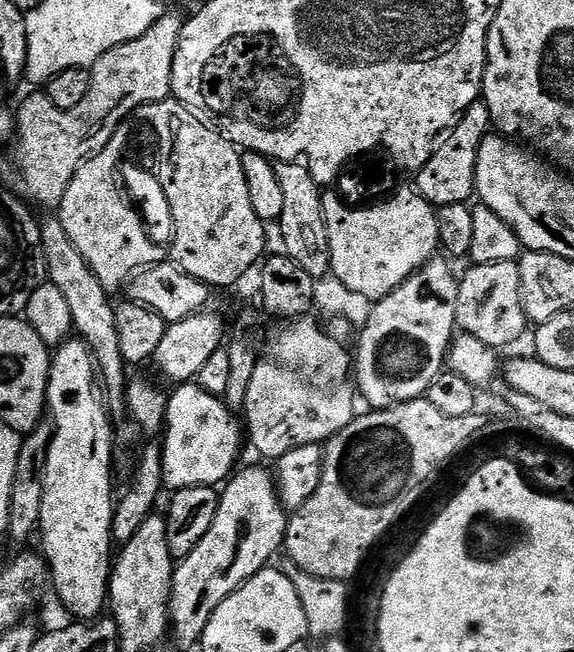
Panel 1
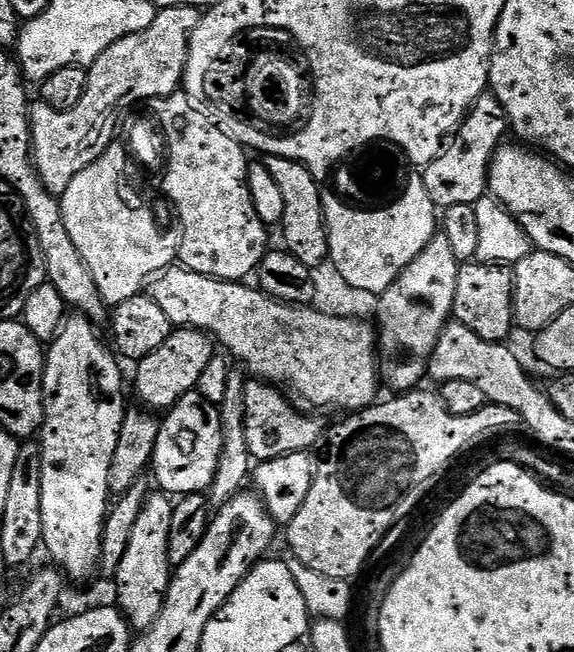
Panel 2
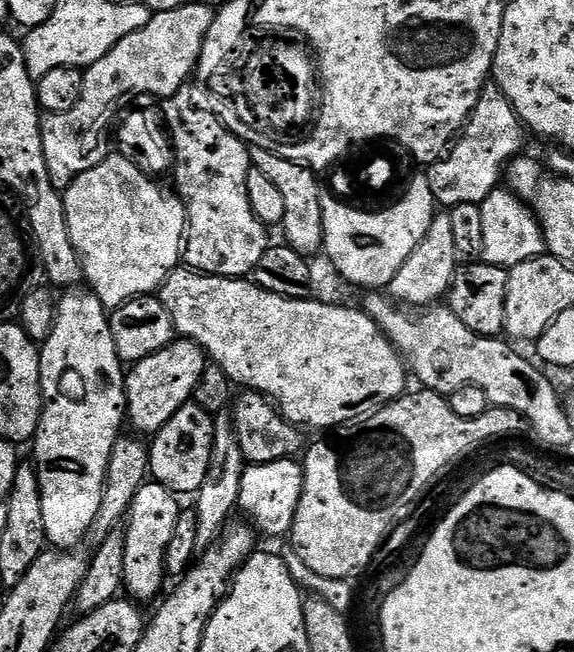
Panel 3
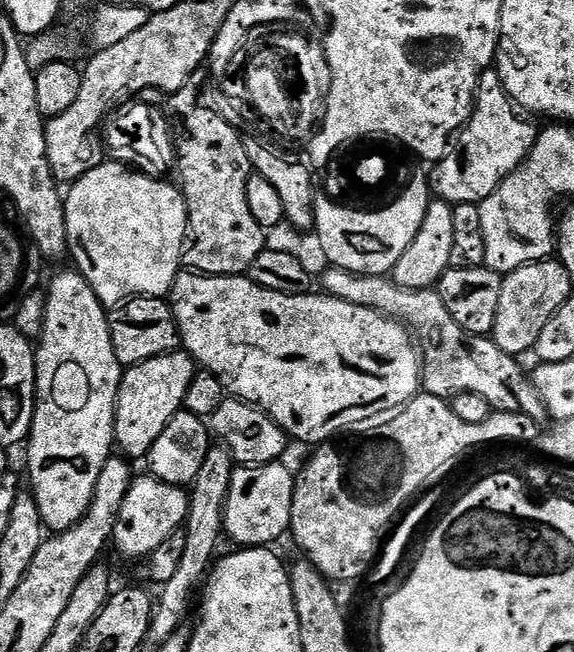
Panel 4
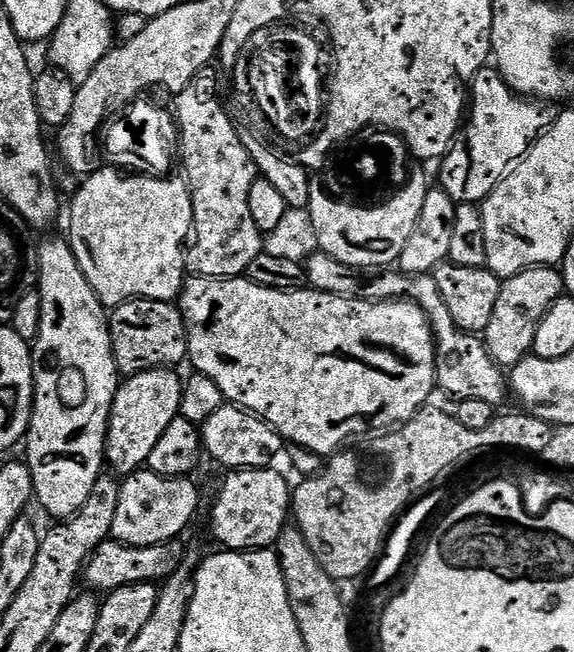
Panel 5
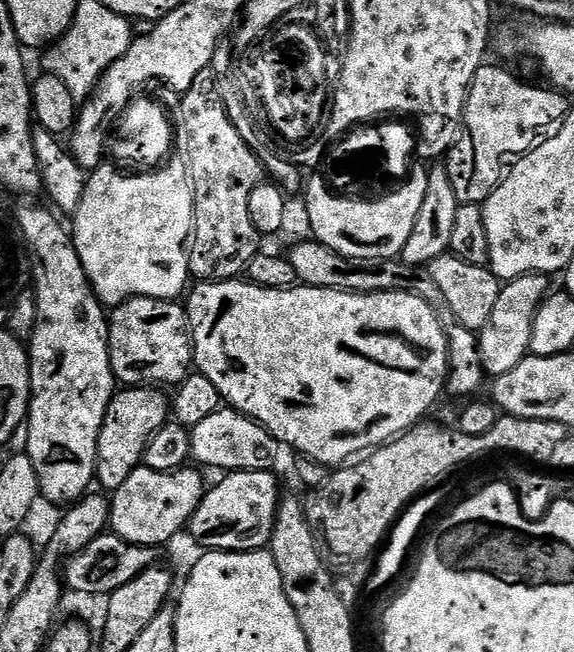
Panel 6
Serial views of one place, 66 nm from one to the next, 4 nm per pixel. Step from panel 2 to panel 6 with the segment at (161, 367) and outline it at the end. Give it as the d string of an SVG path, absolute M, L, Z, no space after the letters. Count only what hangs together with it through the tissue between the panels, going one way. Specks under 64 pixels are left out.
M128 386L112 397L102 430L98 434L96 480L104 490L115 490L144 462L146 446L159 428L170 420L170 396L156 386Z

